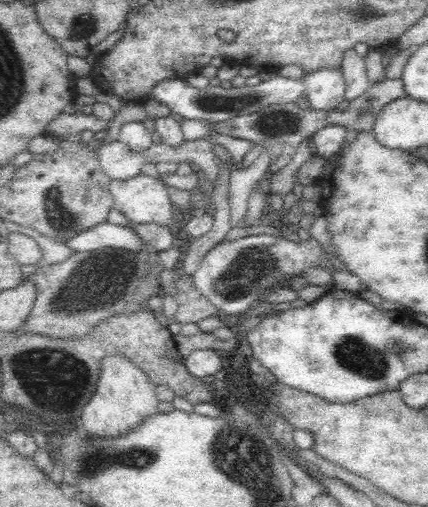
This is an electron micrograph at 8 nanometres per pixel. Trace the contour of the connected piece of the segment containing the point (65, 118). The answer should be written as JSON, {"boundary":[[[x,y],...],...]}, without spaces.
{"boundary":[[[68,110],[66,114],[58,116],[58,120],[54,120],[48,128],[46,128],[46,136],[54,136],[54,138],[62,138],[62,136],[70,136],[70,134],[82,134],[86,130],[98,134],[100,130],[108,128],[110,122],[96,118],[94,114],[76,114],[72,110]]]}

